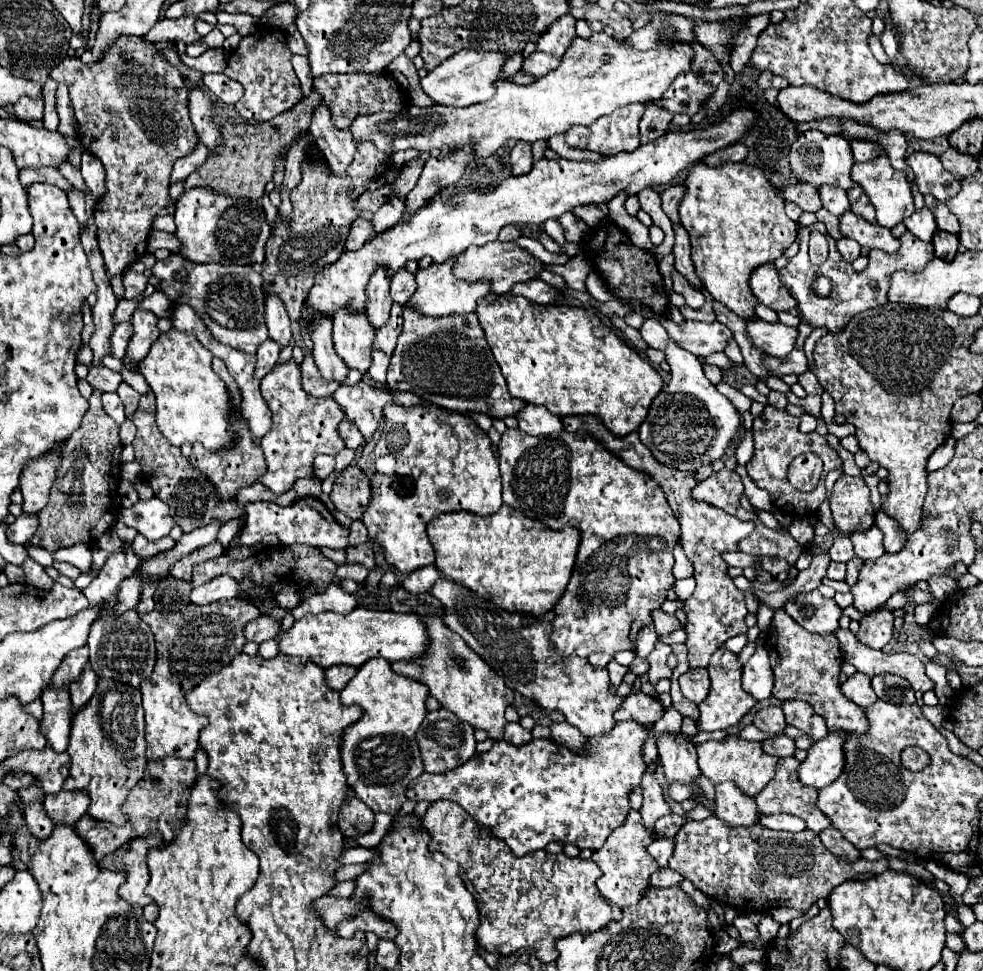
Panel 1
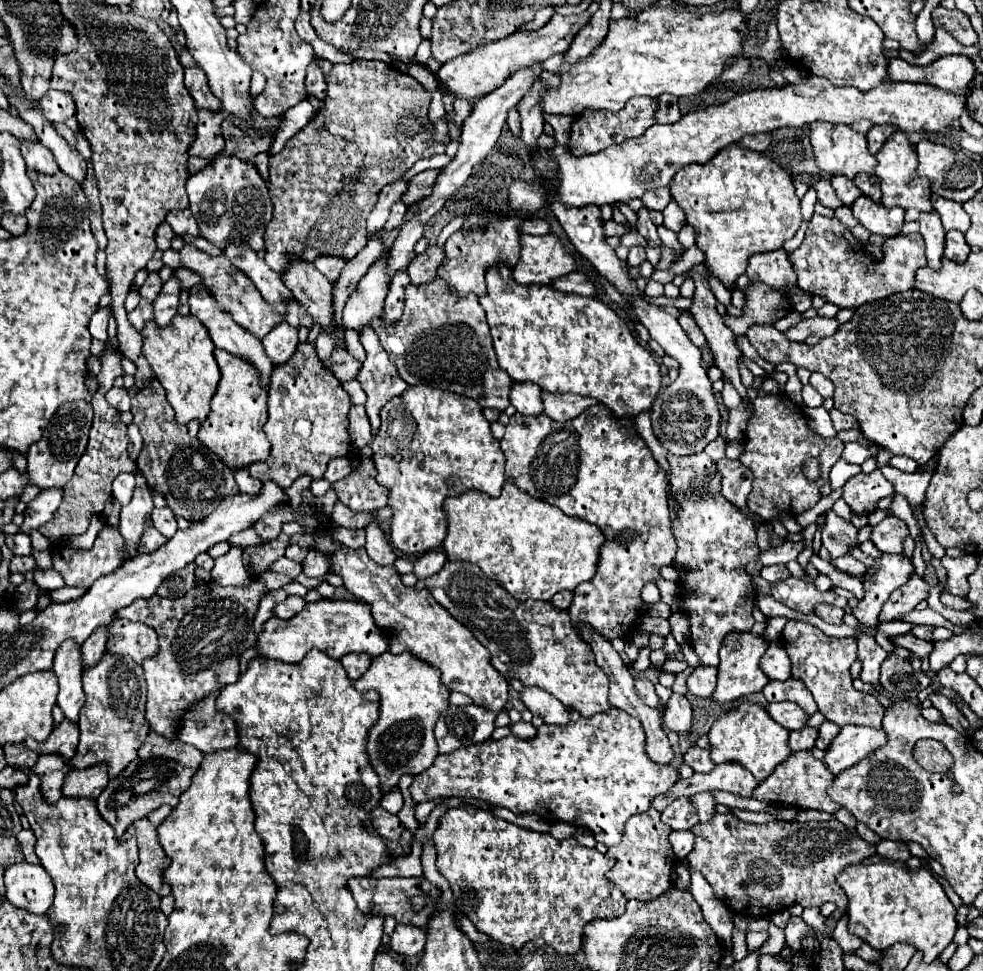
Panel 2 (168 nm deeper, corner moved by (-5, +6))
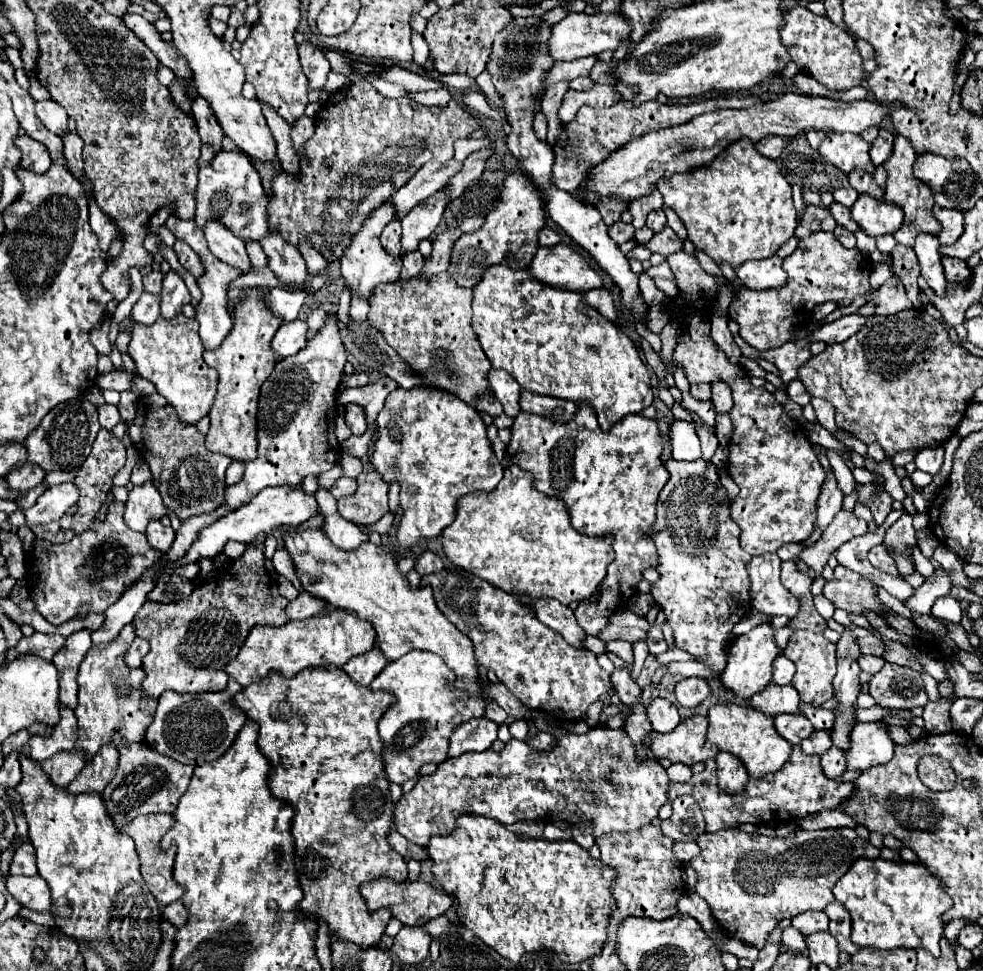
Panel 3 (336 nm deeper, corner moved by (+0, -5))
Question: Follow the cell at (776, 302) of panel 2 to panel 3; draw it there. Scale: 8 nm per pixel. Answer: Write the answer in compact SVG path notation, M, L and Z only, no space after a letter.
M817 231L799 241L799 247L783 259L783 269L789 279L781 289L751 290L741 289L729 307L729 319L737 321L741 327L741 337L747 345L767 351L787 343L795 329L803 327L803 319L811 319L813 307L825 301L853 301L857 295L865 295L867 301L875 303L877 315L895 315L903 309L913 309L905 295L905 287L899 275L893 275L879 289L871 287L869 275L871 263L861 255L859 249L845 249L833 233Z

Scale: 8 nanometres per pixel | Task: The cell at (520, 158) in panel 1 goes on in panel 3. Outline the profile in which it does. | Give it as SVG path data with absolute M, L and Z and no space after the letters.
M587 57L581 61L571 61L571 63L555 63L553 69L547 73L547 77L543 79L543 93L537 95L537 103L535 103L535 111L541 111L541 101L543 95L547 91L549 85L553 85L555 81L573 81L577 77L589 77L589 71L593 69L593 65L599 61L599 57Z

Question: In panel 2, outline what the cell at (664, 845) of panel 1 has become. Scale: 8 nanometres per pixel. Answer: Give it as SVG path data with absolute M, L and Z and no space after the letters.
M688 830L688 832L672 832L670 834L670 844L674 848L674 854L684 860L686 854L690 854L692 846L694 846L694 834Z

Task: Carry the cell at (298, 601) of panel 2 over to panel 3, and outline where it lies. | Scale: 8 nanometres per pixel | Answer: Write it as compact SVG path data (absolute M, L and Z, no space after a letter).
M301 591L299 597L295 601L291 601L285 609L289 621L297 621L297 619L309 619L309 617L315 617L319 615L323 609L325 609L325 601L309 595L307 591Z

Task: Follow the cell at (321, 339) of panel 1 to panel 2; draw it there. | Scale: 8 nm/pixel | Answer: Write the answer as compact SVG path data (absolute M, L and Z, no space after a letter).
M294 262L294 266L282 274L282 280L294 298L312 314L312 318L320 322L324 332L342 336L342 330L332 326L332 284L326 282L326 278L322 278L310 262Z

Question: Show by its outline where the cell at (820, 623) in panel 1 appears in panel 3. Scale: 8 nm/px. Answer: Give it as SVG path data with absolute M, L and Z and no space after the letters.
M763 553L751 559L749 577L751 577L751 603L757 611L773 617L785 615L795 617L799 611L799 601L789 593L781 581L781 559L777 553Z

